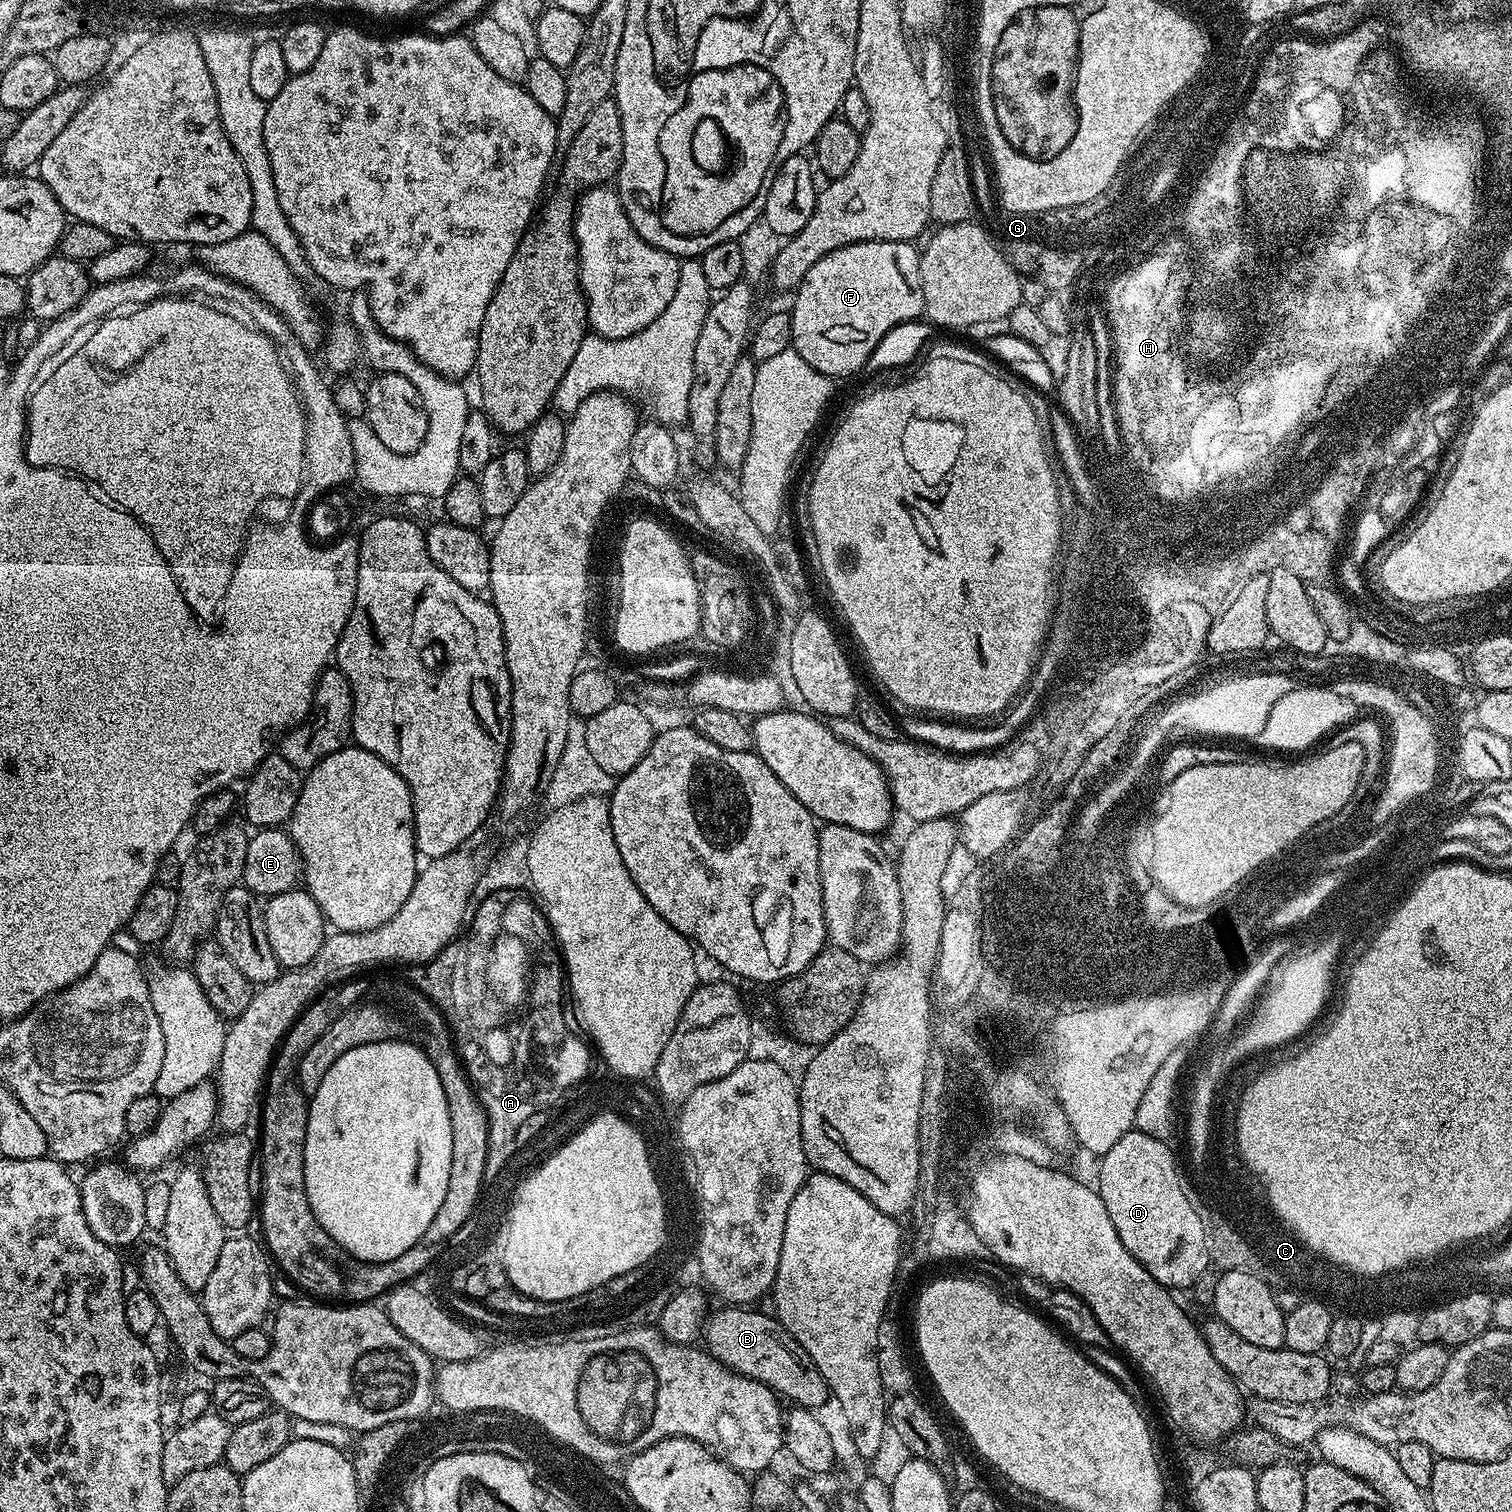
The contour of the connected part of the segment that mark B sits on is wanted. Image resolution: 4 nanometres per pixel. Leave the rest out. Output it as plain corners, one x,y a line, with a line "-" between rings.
724,1306
721,1312
716,1312
713,1316
711,1313
702,1332
707,1351
732,1371
762,1382
777,1397
785,1401
793,1400
790,1402
801,1408
820,1410
830,1400
830,1389
818,1366
814,1366
814,1358
802,1350
802,1346
780,1325
775,1315
768,1313
767,1316
764,1312
752,1311
756,1310
744,1306

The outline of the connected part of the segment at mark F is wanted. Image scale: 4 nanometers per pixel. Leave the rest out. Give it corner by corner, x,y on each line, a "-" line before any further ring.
907,240
858,242
850,246
842,246
830,254
826,254
818,262
814,262
814,266
810,266
810,270
795,289
796,301
793,302
792,308
790,307
790,315
792,317
792,347
796,349
798,354
802,354
802,358
806,358
806,362
810,362
810,366
814,366
814,370
833,378
852,376
860,367
863,369
867,365
871,352
878,346
878,342
881,342
882,338
885,337
887,331
893,330
900,323
910,323
921,319
924,311
924,299
922,298
922,278
920,277
920,252
918,248
915,248
916,246
915,243

